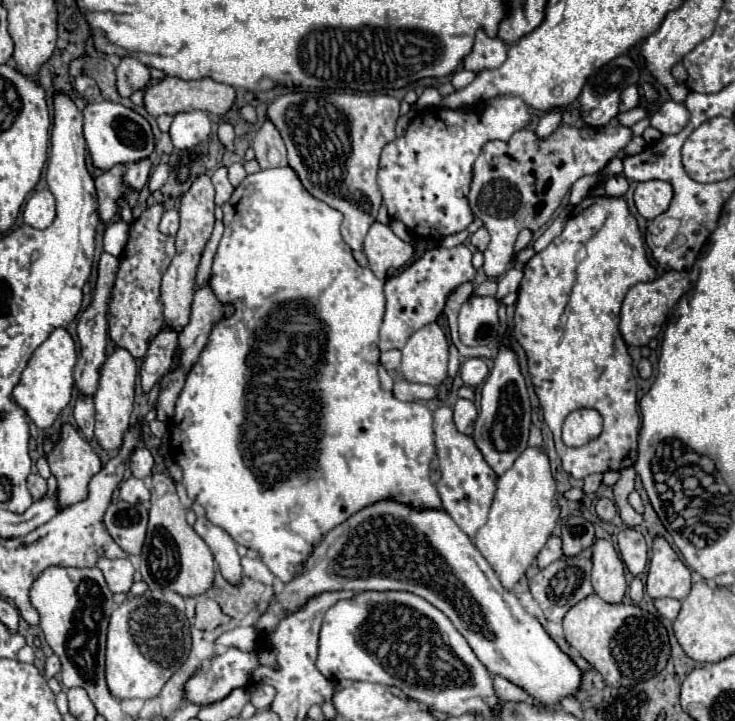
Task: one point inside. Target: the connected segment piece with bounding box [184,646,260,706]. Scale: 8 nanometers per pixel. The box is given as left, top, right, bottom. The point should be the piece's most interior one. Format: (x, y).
(231, 669)

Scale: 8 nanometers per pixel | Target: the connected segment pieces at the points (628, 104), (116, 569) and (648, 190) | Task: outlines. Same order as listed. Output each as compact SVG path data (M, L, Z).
M628 86L626 90L622 90L620 94L620 112L628 112L632 108L638 106L638 100L640 100L640 94L638 94L638 86Z
M100 556L96 566L102 570L102 574L104 574L106 582L108 582L108 588L114 594L118 594L118 592L126 594L130 590L132 576L134 576L134 564L130 560L122 560L122 558L110 560L110 558Z
M648 180L648 182L640 182L636 192L634 192L634 202L638 212L652 220L660 214L664 214L672 202L674 190L668 182L664 180Z

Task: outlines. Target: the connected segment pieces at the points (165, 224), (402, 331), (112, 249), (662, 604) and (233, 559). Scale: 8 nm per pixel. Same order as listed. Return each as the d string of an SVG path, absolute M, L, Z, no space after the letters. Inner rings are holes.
M166 210L160 222L160 232L174 236L178 230L178 210Z
M462 244L456 248L434 248L428 250L418 262L404 268L400 274L390 276L384 286L386 294L386 314L380 328L380 350L402 348L406 340L420 330L422 326L434 322L438 314L444 310L448 294L462 282L474 280L474 266L472 266L472 252Z
M114 222L106 228L104 232L104 252L112 254L112 256L120 256L124 244L126 244L126 238L128 238L128 224L126 222Z
M660 598L660 600L654 600L654 606L658 608L658 612L668 618L668 620L674 620L680 612L680 606L682 602L680 600L674 600L674 598Z
M198 518L194 524L194 530L212 550L222 576L232 584L240 584L242 566L240 566L240 556L236 552L236 542L230 538L230 534L224 534L220 526L212 526L208 518Z

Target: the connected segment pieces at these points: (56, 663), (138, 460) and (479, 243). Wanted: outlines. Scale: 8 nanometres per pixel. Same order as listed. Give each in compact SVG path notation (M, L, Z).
M52 654L52 656L46 658L46 664L44 664L44 678L50 680L50 678L54 678L58 672L60 672L60 660Z
M136 448L130 456L130 470L136 478L148 478L152 474L154 458L148 448Z
M484 226L478 228L478 230L470 236L470 242L472 242L480 252L484 252L486 246L488 246L488 242L490 242L490 234L488 234L488 230L486 230Z

